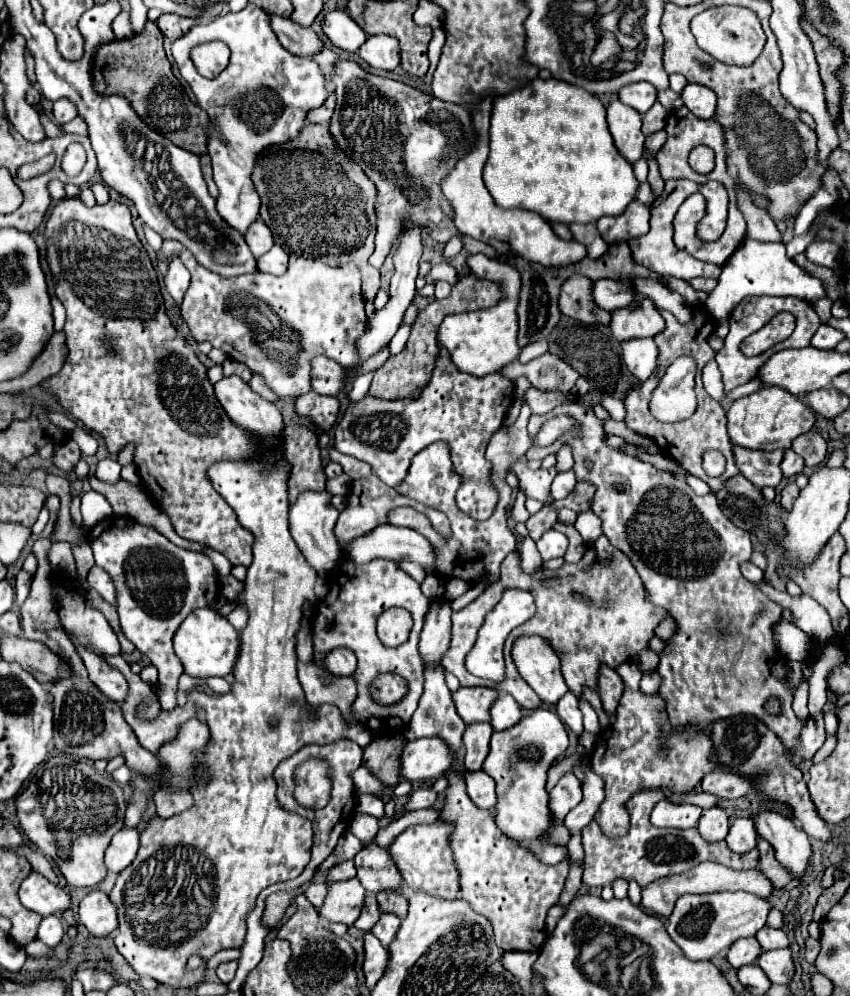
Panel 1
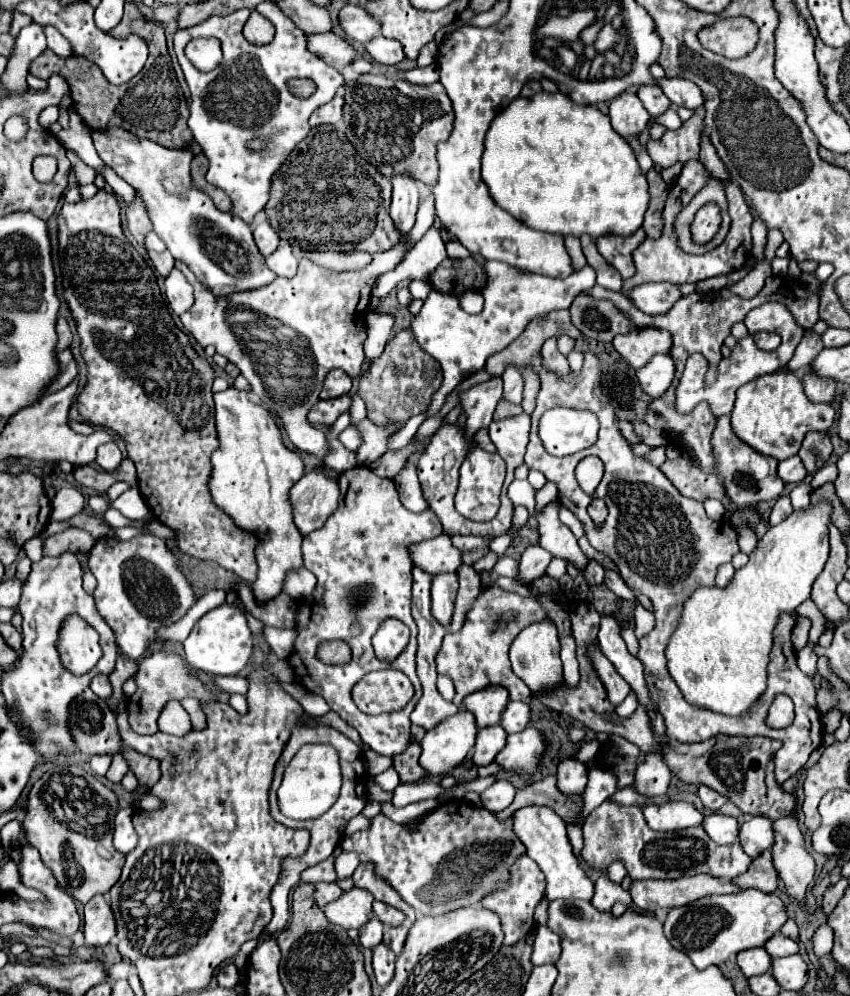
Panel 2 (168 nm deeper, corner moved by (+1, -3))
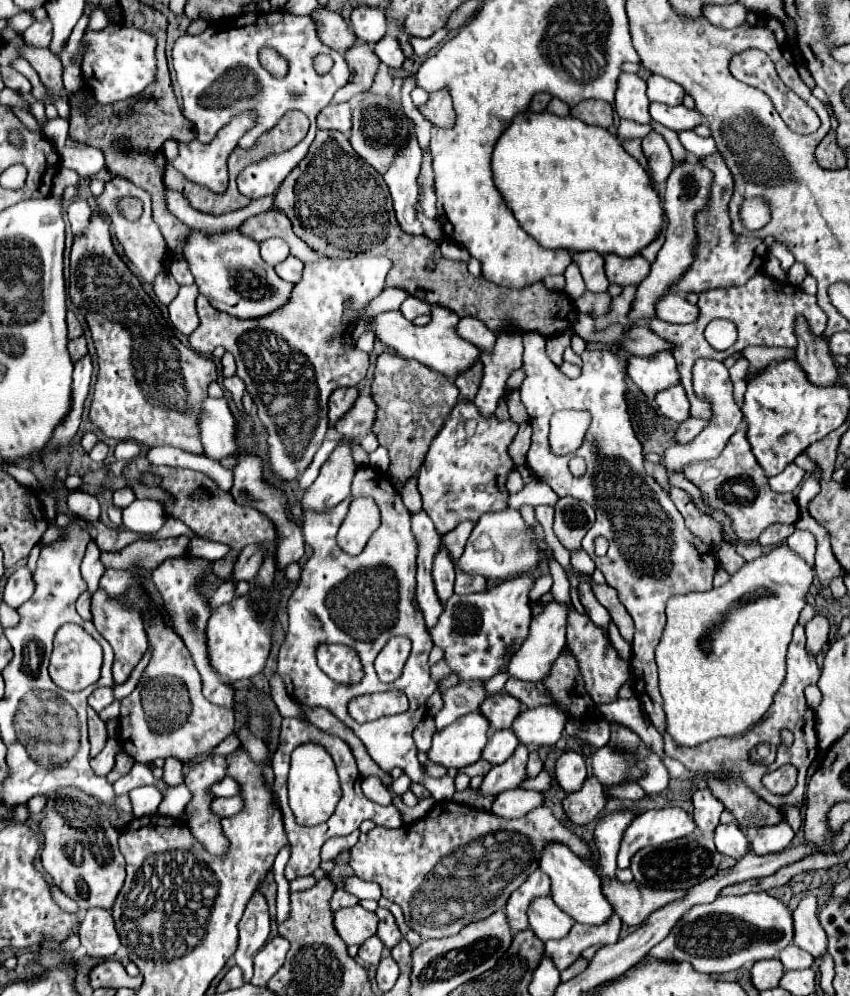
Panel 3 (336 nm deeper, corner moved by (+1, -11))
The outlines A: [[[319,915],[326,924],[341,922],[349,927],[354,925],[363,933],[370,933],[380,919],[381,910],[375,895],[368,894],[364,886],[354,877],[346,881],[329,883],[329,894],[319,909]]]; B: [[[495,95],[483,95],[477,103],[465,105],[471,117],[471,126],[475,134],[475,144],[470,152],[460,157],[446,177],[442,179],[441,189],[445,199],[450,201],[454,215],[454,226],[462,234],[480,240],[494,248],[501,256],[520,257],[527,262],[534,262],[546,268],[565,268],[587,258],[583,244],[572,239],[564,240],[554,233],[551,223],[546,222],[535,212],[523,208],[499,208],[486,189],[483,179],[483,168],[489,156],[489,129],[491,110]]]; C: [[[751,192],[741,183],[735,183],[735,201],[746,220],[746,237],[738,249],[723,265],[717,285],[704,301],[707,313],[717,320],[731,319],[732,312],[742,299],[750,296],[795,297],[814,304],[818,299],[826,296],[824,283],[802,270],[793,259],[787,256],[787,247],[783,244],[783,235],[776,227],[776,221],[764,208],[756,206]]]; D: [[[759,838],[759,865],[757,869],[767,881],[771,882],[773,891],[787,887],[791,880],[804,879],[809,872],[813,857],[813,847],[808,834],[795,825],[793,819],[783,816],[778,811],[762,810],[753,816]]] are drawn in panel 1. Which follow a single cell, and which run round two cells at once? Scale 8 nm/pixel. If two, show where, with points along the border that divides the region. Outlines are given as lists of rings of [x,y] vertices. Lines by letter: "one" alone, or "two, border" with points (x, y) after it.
A: two, border (368, 894), (364, 899), (364, 904), (354, 924)
B: one
C: two, border (746, 237), (751, 237), (758, 241), (781, 242)
D: two, border (759, 837), (761, 836), (770, 844), (775, 859), (793, 877)

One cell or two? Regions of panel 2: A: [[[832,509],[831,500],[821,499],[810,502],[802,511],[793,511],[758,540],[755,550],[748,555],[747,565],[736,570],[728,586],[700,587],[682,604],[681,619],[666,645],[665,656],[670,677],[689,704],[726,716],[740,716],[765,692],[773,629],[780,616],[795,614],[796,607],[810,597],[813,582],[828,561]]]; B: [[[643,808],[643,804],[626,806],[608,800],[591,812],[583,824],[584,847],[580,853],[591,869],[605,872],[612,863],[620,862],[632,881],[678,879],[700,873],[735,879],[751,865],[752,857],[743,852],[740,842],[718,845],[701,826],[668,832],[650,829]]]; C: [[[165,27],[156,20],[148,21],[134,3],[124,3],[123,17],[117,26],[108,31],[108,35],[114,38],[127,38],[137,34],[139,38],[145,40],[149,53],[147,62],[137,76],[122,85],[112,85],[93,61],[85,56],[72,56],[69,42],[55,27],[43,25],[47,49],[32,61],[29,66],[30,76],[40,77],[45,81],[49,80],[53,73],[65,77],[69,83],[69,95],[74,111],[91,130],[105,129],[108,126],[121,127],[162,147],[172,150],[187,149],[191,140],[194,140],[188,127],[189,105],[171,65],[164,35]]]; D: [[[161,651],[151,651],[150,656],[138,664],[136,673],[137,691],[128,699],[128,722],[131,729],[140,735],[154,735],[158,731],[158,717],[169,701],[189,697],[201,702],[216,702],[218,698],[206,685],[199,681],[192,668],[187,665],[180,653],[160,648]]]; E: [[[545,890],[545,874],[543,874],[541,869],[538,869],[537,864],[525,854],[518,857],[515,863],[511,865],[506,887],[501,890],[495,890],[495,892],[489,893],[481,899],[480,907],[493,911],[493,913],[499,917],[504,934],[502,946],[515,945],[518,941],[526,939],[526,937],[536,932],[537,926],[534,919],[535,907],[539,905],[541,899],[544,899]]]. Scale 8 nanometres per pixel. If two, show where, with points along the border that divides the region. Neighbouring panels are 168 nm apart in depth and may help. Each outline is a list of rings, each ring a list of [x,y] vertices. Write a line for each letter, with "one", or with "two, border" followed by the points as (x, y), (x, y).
A: one
B: one
C: two, border (47, 48), (50, 48), (61, 57), (71, 56)
D: one
E: one

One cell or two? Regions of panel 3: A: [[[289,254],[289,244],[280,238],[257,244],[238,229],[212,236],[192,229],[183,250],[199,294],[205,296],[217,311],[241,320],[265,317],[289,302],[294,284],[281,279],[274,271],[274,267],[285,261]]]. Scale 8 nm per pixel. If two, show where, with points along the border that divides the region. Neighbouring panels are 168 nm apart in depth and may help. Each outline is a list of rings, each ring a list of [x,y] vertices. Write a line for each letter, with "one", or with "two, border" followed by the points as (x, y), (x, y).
A: two, border (260, 244), (260, 255), (273, 267)

